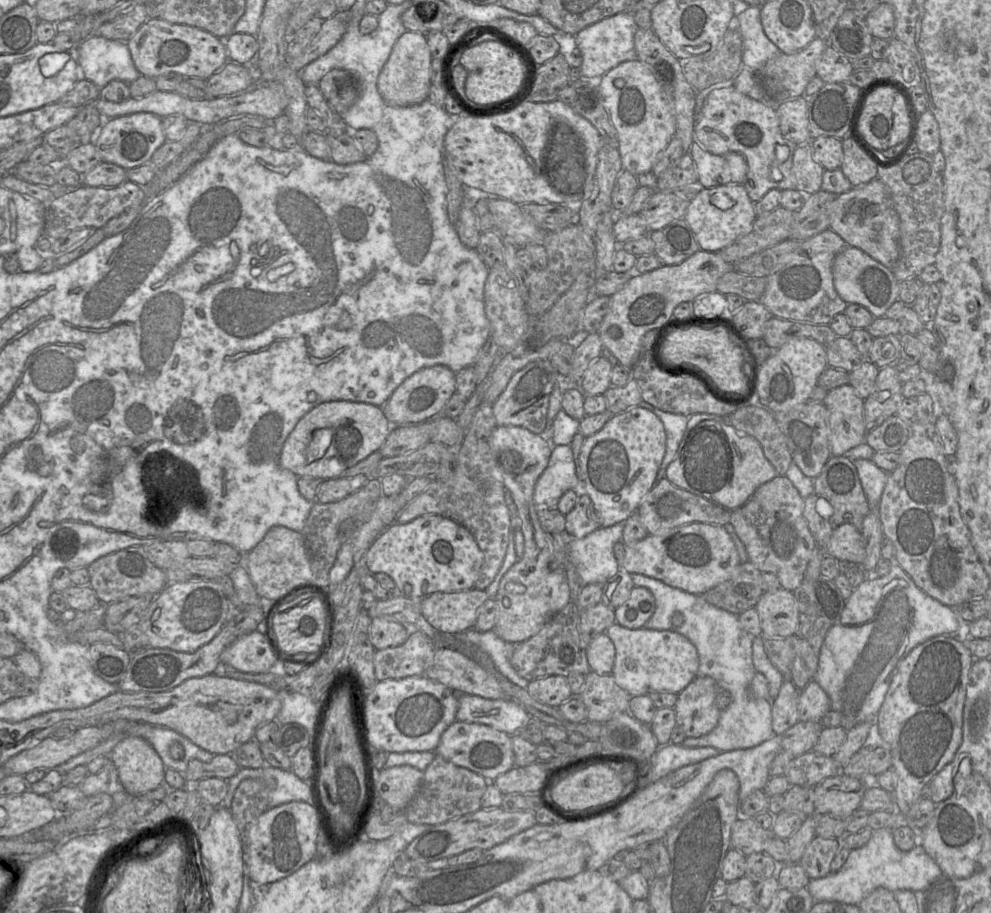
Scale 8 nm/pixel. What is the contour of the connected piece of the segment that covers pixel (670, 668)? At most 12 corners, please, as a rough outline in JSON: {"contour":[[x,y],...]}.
{"contour":[[673,629],[606,633],[611,675],[632,697],[679,694],[697,649]]}

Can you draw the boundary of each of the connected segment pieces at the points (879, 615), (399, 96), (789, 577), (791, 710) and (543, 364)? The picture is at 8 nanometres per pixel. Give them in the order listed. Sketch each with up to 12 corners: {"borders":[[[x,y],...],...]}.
{"borders":[[[896,562],[846,600],[812,679],[847,730],[875,721],[951,607]],[[406,31],[377,80],[386,104],[428,99],[427,36]],[[786,477],[730,524],[749,562],[794,591],[818,546]],[[784,680],[772,700],[772,729],[781,735],[799,722],[802,689]],[[548,359],[516,372],[493,403],[496,426],[540,434],[559,373]]]}

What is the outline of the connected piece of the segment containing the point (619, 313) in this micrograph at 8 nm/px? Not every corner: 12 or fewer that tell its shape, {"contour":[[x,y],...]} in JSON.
{"contour":[[699,249],[635,273],[610,296],[597,329],[604,351],[632,368],[646,332],[679,304],[716,291],[732,270]]}

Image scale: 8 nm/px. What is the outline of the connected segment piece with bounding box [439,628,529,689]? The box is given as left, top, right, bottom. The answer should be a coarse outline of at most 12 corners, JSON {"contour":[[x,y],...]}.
{"contour":[[474,628],[441,635],[454,648],[476,647],[486,653],[511,683],[526,689],[529,681],[511,664],[515,644],[493,630]]}

